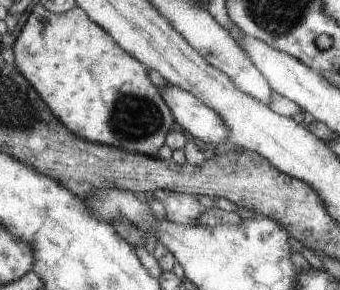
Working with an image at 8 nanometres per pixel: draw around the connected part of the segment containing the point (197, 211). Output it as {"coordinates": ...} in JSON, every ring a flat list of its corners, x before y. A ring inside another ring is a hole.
{"coordinates":[[161,190,153,193,152,196,164,203,168,219,181,225,197,224,201,213,205,211,205,207,193,194]]}

